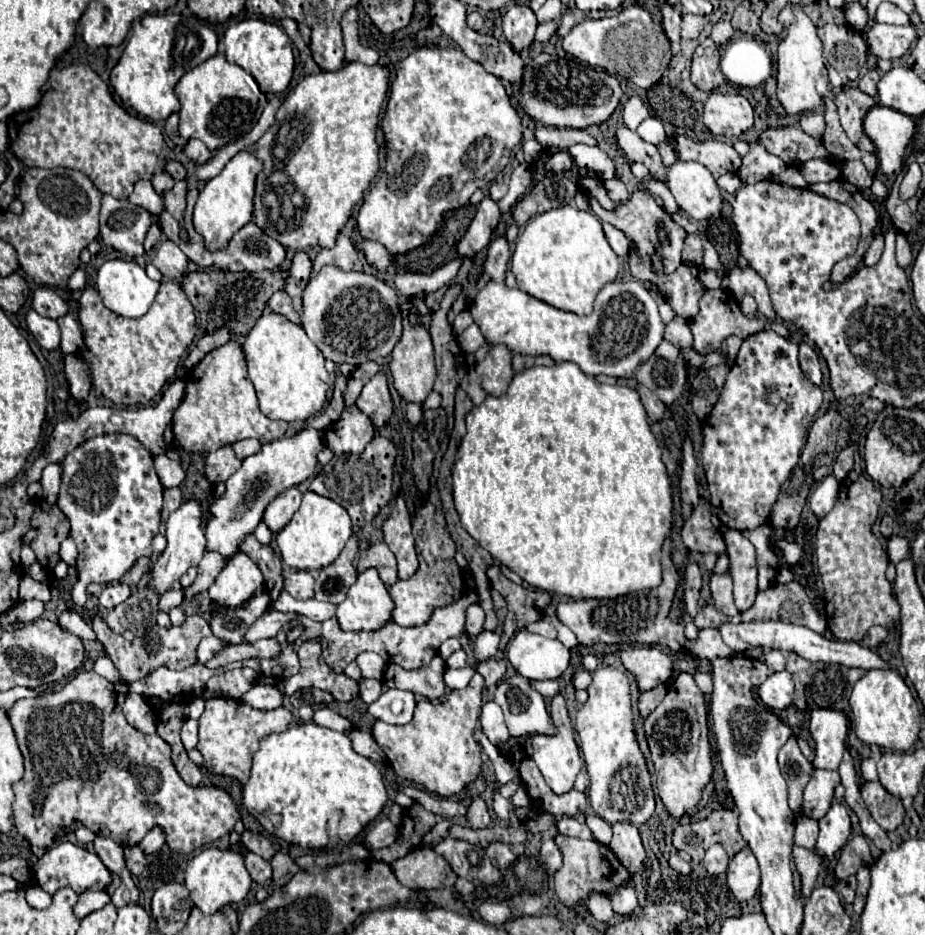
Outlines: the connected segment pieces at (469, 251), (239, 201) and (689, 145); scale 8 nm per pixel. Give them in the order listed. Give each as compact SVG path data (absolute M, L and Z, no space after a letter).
M486 196L478 204L476 216L474 216L474 220L472 220L466 236L458 244L458 254L462 254L462 256L474 256L476 252L480 252L492 240L492 232L494 232L498 220L500 220L498 204L490 196Z
M238 152L224 170L208 180L200 190L198 202L194 206L194 228L204 238L206 248L216 252L218 248L226 248L230 244L234 232L244 228L252 220L252 198L254 198L254 182L256 174L262 170L262 162L254 158L250 152Z
M676 136L680 160L690 160L706 166L714 178L720 178L726 172L738 172L742 166L740 154L726 142L718 140L706 140L706 142L694 142L686 136Z

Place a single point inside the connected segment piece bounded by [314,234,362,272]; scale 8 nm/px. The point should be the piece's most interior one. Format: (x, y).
(343, 255)

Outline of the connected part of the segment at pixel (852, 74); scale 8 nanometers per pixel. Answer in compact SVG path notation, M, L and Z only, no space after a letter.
M822 26L818 36L824 42L824 58L834 88L844 88L854 82L866 66L868 46L852 26Z

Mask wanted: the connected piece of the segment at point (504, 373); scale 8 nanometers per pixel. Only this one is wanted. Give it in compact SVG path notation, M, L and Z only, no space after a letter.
M496 344L482 362L478 362L476 372L482 380L482 388L490 396L502 396L508 390L508 384L514 376L512 370L512 352L504 344Z

